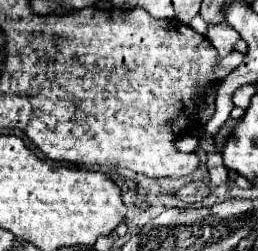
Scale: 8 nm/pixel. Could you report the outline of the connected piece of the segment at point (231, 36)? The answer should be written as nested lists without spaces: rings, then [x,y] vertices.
[[[210,24],[206,30],[206,38],[216,46],[220,56],[226,56],[234,50],[234,44],[240,40],[240,34],[226,24]]]

